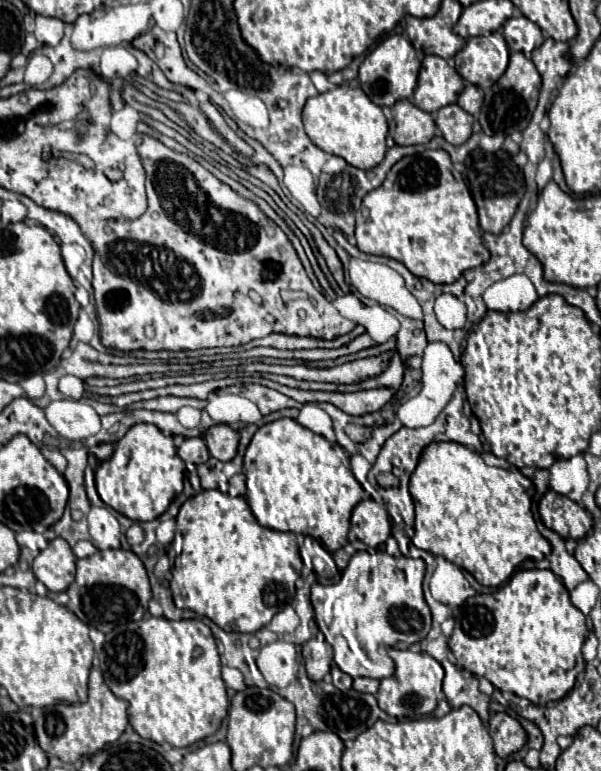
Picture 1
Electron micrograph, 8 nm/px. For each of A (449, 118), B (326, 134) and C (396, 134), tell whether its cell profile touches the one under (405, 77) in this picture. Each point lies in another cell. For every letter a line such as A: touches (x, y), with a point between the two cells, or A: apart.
A: apart
B: touches (369, 97)
C: touches (400, 100)

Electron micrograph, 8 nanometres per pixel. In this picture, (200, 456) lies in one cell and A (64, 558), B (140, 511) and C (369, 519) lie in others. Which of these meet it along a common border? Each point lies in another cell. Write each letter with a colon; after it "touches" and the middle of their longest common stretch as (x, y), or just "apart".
A: apart
B: touches (180, 456)
C: apart

